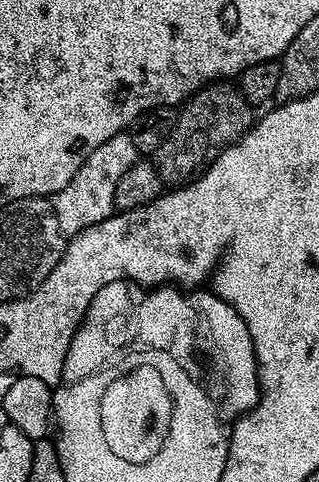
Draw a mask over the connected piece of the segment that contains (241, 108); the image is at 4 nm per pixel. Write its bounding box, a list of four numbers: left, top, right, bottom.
[153,82,253,186]

